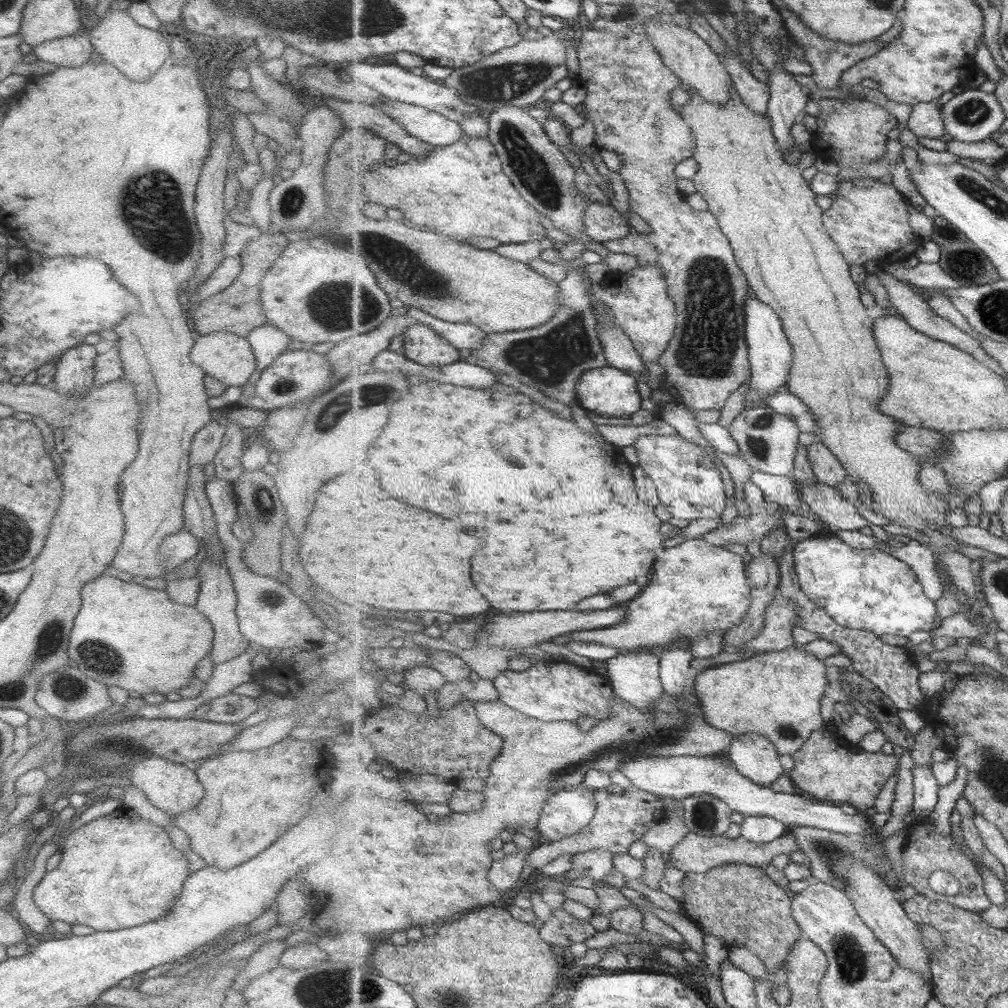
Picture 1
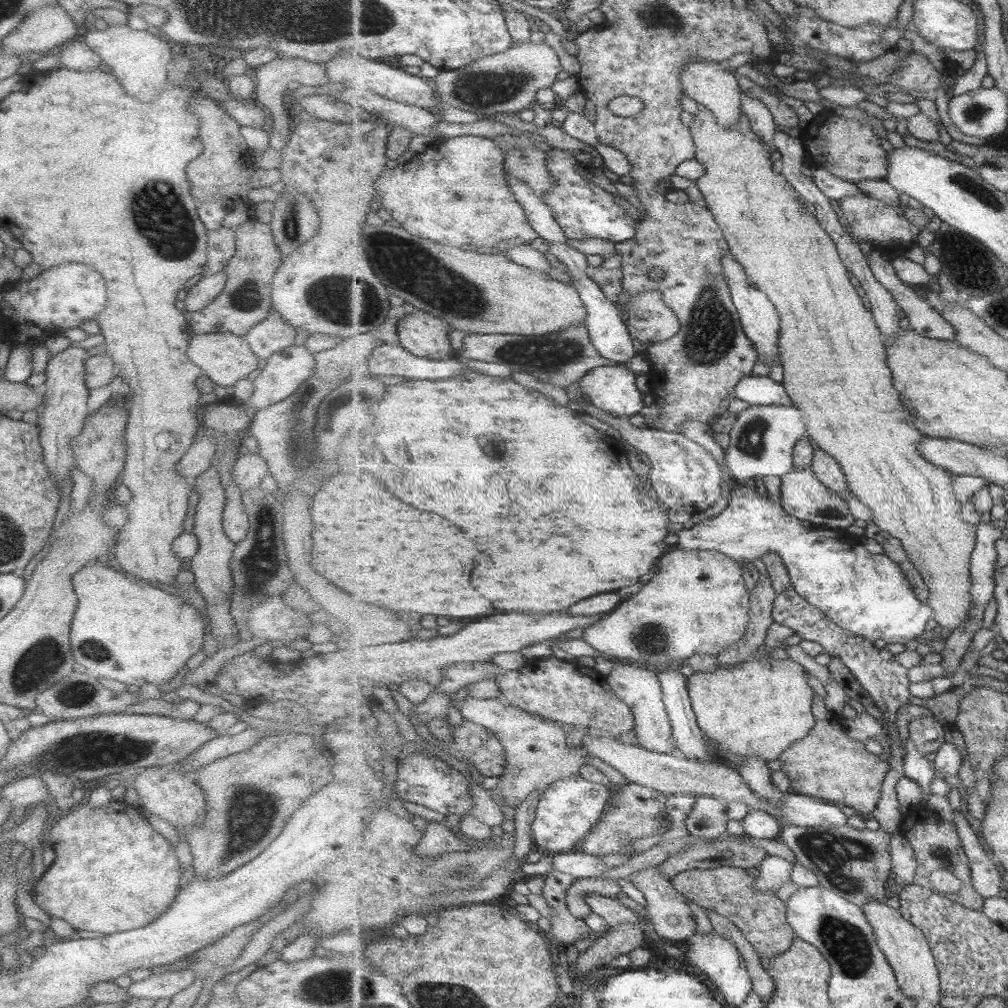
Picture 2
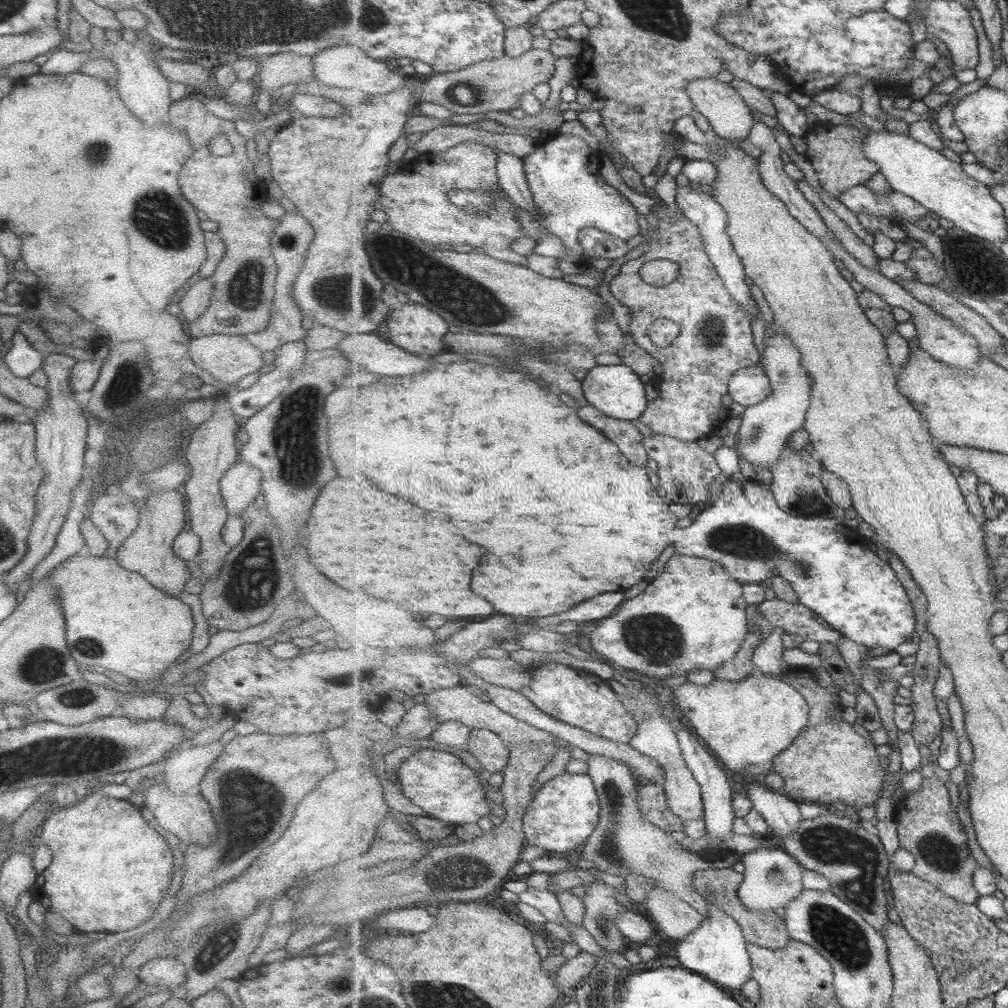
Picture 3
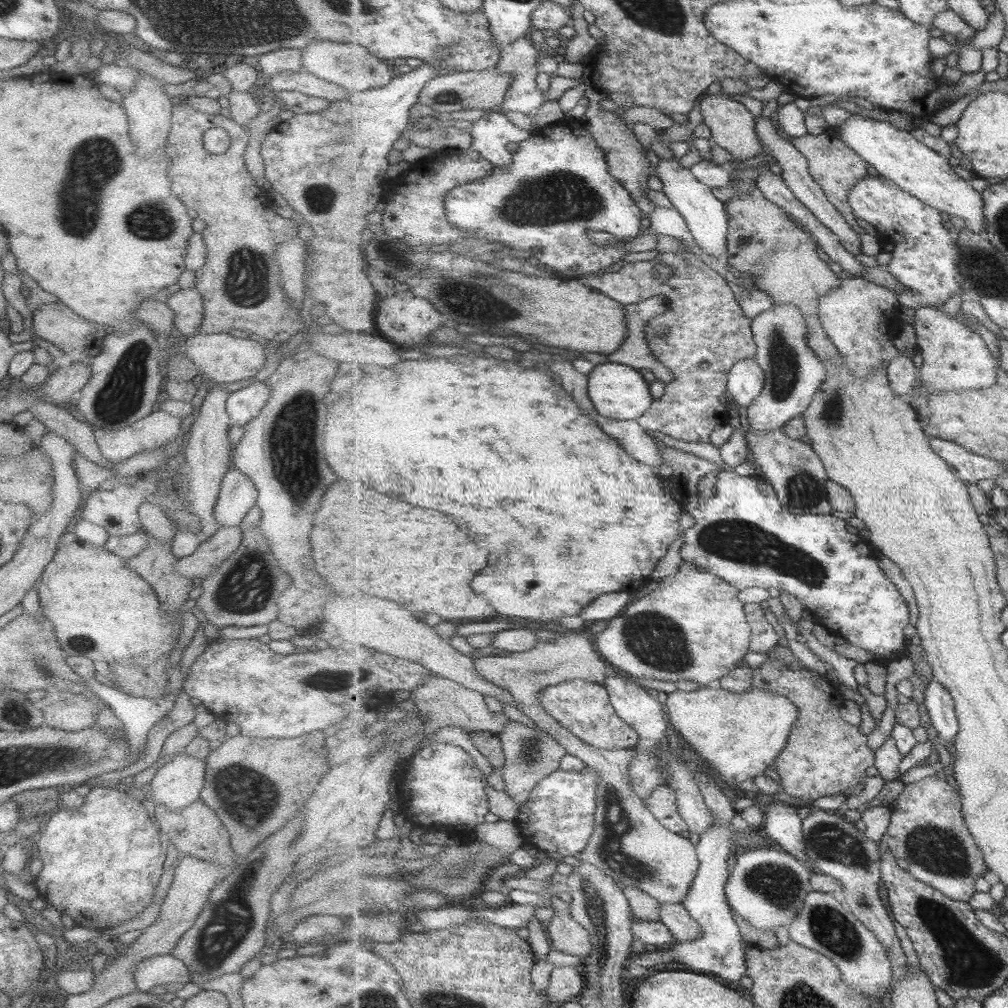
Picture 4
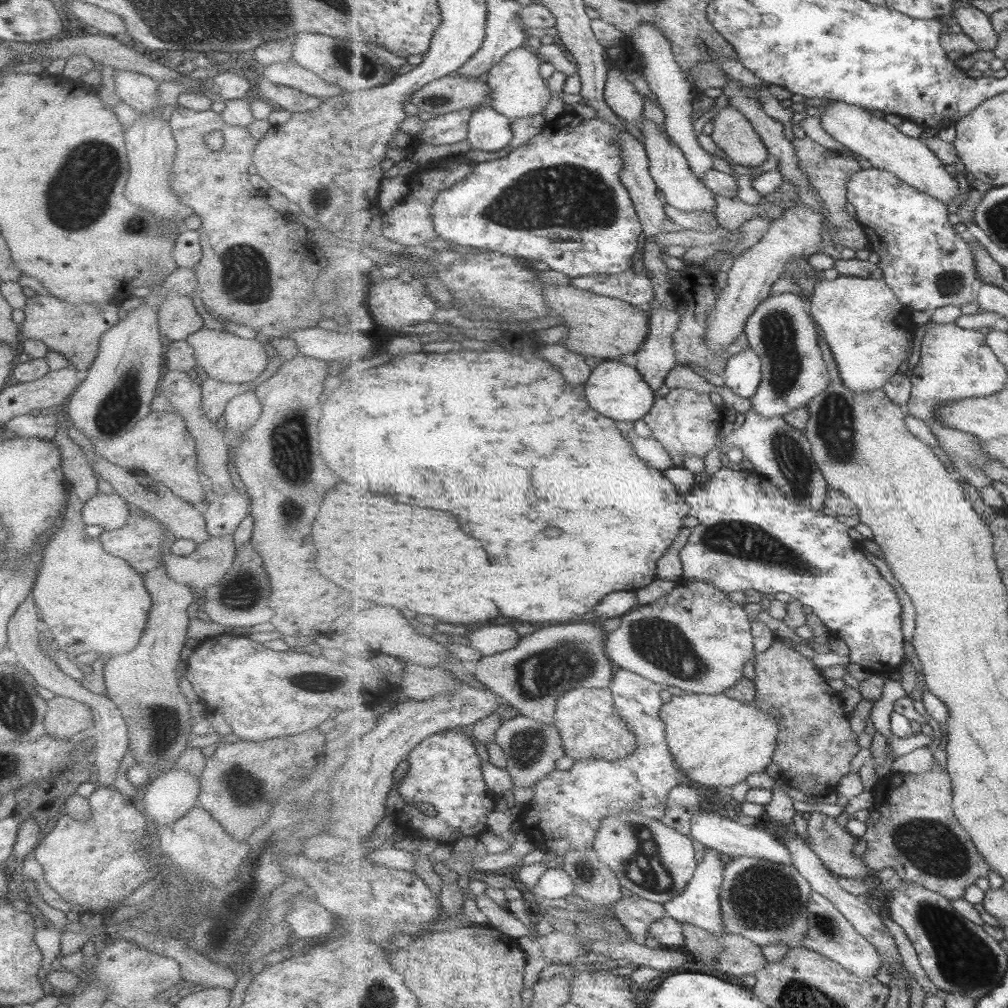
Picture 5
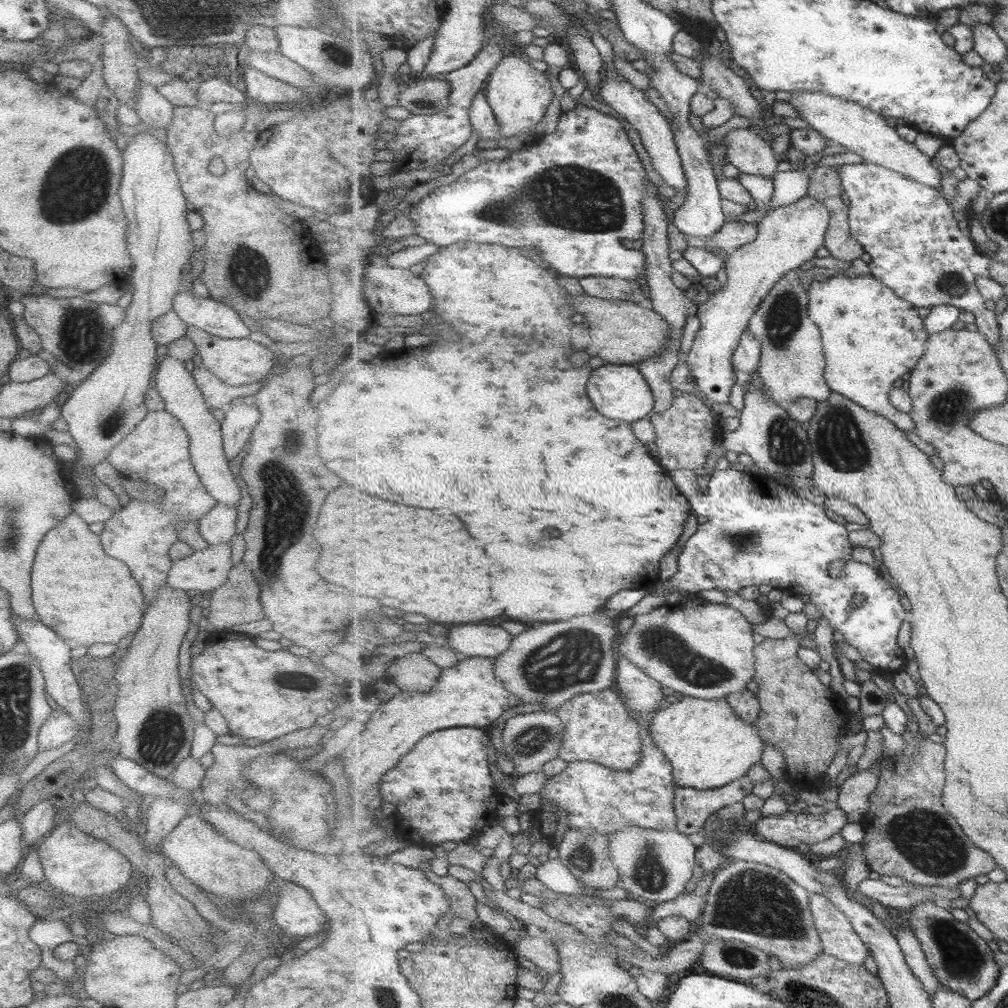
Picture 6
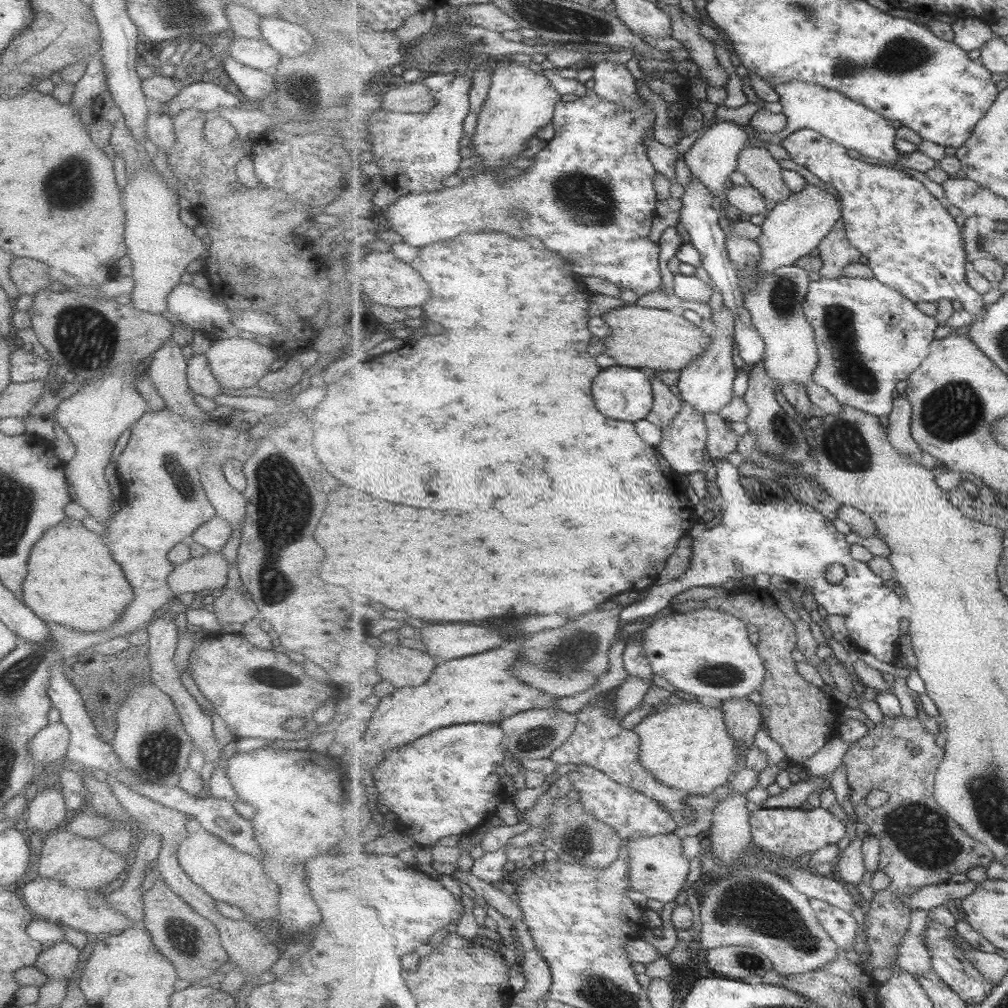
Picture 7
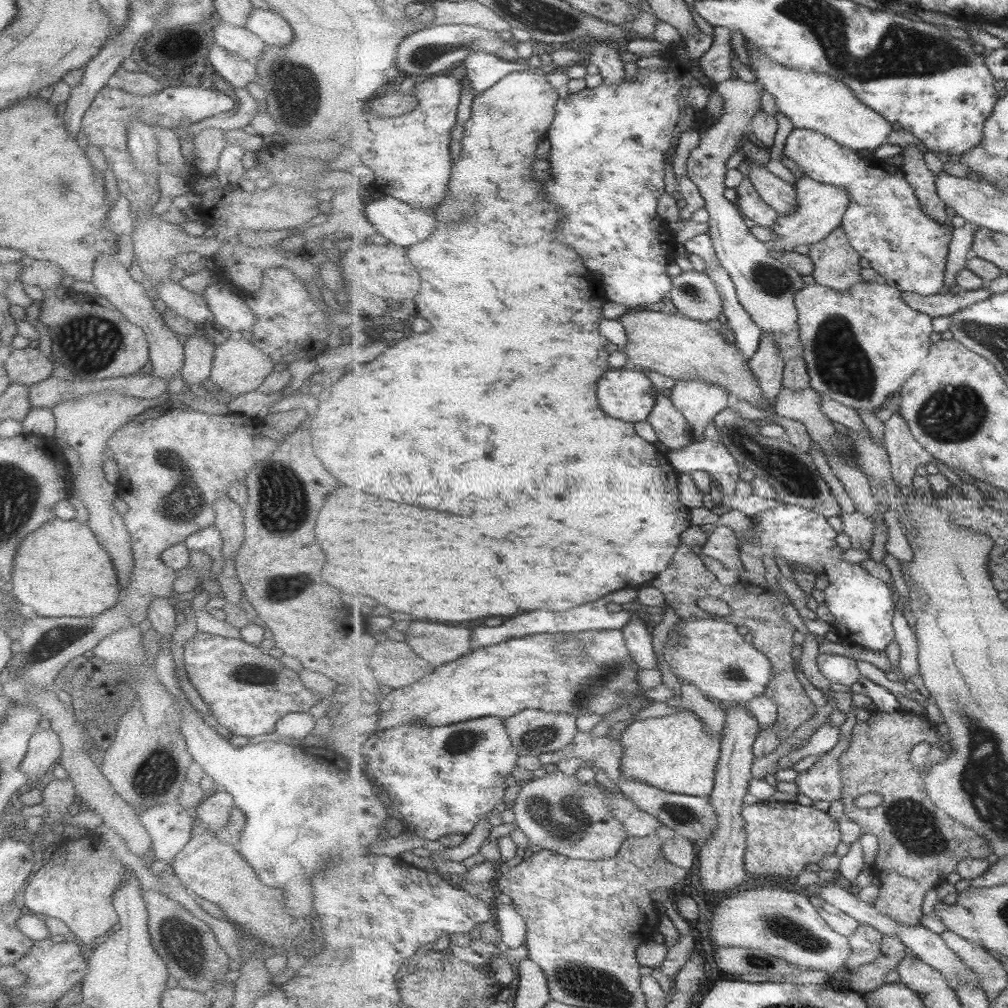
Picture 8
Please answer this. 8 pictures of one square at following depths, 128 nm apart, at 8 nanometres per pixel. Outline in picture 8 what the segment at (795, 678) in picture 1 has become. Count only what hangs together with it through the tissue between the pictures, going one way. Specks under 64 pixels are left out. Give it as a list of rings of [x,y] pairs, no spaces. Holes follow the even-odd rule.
[[[682,705],[675,715],[631,722],[622,731],[623,777],[639,779],[659,790],[689,796],[710,796],[716,783],[716,766],[722,756],[722,739],[708,734],[701,718]]]

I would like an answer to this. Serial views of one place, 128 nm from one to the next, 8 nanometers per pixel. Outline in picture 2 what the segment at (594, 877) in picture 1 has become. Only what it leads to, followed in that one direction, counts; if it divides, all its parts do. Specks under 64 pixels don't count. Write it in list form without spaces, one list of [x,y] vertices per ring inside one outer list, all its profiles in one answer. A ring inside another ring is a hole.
[[[579,849],[568,853],[553,854],[552,865],[555,871],[569,874],[576,879],[601,877],[601,873],[611,868],[611,866],[601,863],[596,855]]]

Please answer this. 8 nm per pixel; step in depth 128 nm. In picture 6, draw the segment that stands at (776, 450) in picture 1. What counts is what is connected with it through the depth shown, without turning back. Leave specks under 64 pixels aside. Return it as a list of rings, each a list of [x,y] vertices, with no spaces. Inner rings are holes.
[[[805,262],[800,269],[783,275],[772,288],[754,317],[748,329],[756,336],[762,346],[762,357],[757,372],[766,389],[761,389],[768,399],[781,406],[787,406],[798,398],[829,400],[832,389],[826,381],[826,354],[822,341],[822,330],[810,317],[809,290],[803,288],[799,274],[811,270],[811,262]]]

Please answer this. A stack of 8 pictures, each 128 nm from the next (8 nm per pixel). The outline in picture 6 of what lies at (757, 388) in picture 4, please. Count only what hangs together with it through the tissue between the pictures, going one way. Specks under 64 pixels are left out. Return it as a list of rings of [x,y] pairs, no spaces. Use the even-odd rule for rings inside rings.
[[[747,329],[743,333],[740,347],[734,356],[736,383],[744,385],[746,393],[755,390],[755,387],[749,383],[749,374],[757,372],[760,367],[761,357],[762,346],[756,336]]]

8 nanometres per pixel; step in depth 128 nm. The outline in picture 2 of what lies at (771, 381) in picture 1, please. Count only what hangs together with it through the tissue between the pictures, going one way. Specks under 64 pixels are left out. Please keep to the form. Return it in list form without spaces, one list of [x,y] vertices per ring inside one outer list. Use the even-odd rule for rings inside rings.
[[[729,250],[722,258],[723,266],[725,266],[726,278],[729,278],[731,297],[738,308],[742,325],[751,338],[760,355],[763,355],[768,362],[769,368],[772,366],[773,360],[780,362],[780,324],[781,317],[777,307],[769,300],[767,294],[758,290],[757,287],[749,283],[750,276],[746,273],[743,265],[734,257],[734,254]]]

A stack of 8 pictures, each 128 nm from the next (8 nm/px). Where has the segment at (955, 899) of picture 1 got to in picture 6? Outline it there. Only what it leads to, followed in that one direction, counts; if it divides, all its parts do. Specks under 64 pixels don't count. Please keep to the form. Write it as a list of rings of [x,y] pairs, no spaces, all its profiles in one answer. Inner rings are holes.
[[[905,729],[901,735],[904,739],[904,749],[899,752],[891,751],[881,743],[882,751],[876,760],[881,765],[881,772],[878,789],[870,796],[871,808],[863,820],[868,834],[862,841],[871,870],[881,875],[898,876],[911,884],[927,887],[957,887],[963,880],[993,872],[999,867],[995,857],[979,848],[965,834],[957,819],[951,816],[942,801],[947,776],[947,747],[943,742],[935,743],[929,740],[929,735],[922,733],[918,740],[909,729]]]

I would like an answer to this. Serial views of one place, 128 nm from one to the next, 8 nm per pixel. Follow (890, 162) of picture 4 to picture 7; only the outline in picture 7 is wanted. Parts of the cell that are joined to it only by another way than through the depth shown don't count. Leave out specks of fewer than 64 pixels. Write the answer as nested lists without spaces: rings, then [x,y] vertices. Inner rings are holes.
[[[801,80],[787,82],[787,84],[773,88],[779,94],[779,102],[782,105],[781,112],[788,120],[786,129],[775,138],[777,142],[798,130],[811,129],[820,132],[827,139],[841,144],[845,149],[855,150],[871,159],[891,164],[891,162],[906,156],[899,153],[897,132],[891,122],[882,114],[871,110],[868,106],[863,106],[863,103],[855,102],[846,94]]]

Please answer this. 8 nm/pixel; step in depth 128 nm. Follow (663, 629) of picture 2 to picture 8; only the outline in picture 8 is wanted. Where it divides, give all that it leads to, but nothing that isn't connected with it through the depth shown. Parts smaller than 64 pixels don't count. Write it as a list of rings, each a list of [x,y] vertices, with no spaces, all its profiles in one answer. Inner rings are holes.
[[[723,618],[678,622],[668,633],[663,658],[679,680],[687,679],[713,698],[738,704],[763,695],[774,672],[771,659],[752,642],[747,642],[737,632],[737,626]],[[677,636],[680,642],[674,642]]]

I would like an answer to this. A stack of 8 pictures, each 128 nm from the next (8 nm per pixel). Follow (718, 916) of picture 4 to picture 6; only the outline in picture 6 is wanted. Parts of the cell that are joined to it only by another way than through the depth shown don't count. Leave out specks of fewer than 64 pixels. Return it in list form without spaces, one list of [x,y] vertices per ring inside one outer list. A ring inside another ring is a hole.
[[[712,872],[704,874],[703,879],[697,883],[691,894],[683,894],[675,900],[656,904],[650,914],[650,924],[658,926],[661,919],[673,915],[683,915],[690,921],[699,916],[701,919],[704,913],[706,894],[716,874]]]

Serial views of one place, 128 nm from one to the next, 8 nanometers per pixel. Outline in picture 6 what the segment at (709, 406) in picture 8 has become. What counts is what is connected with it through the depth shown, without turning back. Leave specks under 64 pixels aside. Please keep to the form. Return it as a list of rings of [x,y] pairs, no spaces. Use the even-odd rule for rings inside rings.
[[[807,195],[795,204],[770,210],[758,224],[759,236],[730,252],[726,285],[698,305],[700,328],[690,353],[683,361],[691,367],[696,394],[706,394],[708,403],[725,404],[731,400],[731,390],[736,383],[734,356],[750,320],[783,275],[800,269],[805,262],[816,257],[817,250],[826,244],[831,219],[828,206]]]

